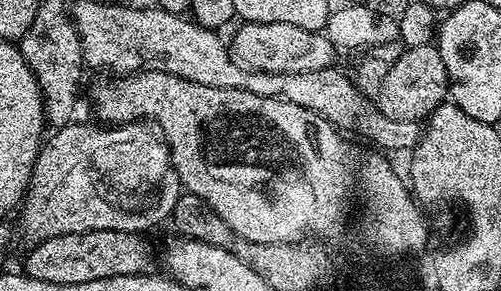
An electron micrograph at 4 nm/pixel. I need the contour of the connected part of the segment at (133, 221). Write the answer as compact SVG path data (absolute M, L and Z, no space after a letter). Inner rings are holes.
M128 121L125 125L78 125L71 123L53 130L43 140L42 150L34 160L34 170L26 195L20 202L17 232L26 247L44 243L56 235L72 235L88 231L124 231L145 234L161 221L170 221L176 199L184 192L182 180L176 175L170 148L153 124Z

